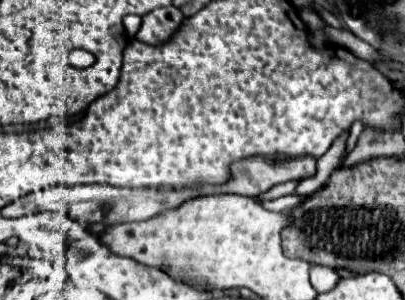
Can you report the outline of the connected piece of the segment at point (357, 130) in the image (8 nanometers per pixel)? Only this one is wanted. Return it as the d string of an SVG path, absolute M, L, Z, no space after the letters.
M355 122L351 128L350 128L350 135L347 139L347 143L346 143L346 155L344 158L346 158L351 152L352 150L355 148L356 142L361 134L361 132L363 131L364 126L362 124L362 122Z

